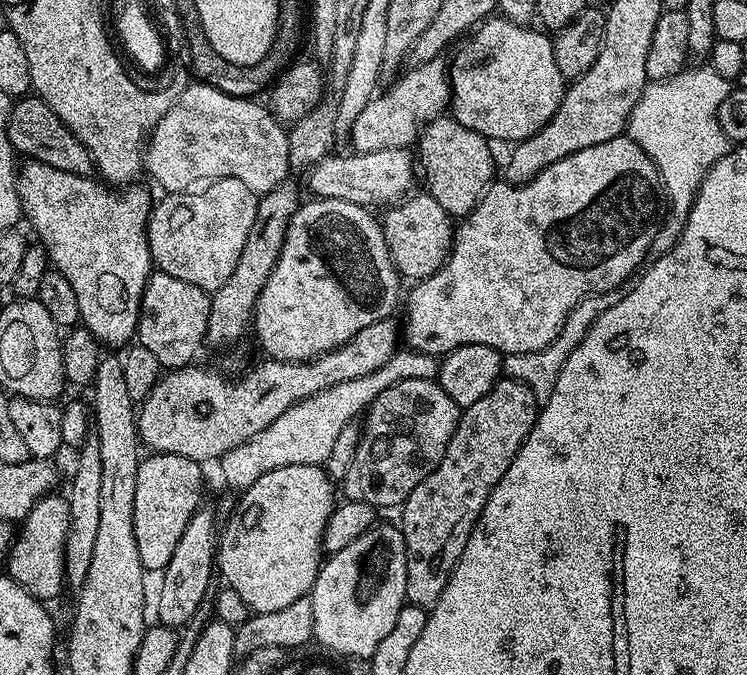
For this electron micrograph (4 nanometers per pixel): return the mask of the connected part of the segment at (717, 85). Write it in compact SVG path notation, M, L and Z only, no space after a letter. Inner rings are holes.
M711 66L685 67L674 78L653 80L644 86L642 98L628 119L626 135L656 164L664 183L664 194L670 215L660 225L654 242L650 242L648 260L662 258L678 242L690 216L696 191L710 169L730 151L730 142L722 134L720 107L730 90L730 82Z

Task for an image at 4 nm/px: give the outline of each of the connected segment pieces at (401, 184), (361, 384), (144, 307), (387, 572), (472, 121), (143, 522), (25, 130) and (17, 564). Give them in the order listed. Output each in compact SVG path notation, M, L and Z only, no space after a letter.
M408 148L359 152L352 156L329 154L307 173L308 188L313 197L325 200L338 198L342 202L354 202L369 210L376 210L379 204L391 206L413 191L412 183L418 180L418 168Z
M397 350L390 362L382 366L382 370L374 370L374 374L365 374L362 378L350 378L350 382L338 382L338 386L330 386L330 390L322 390L290 406L290 410L274 418L274 422L270 422L266 430L219 457L220 472L230 487L243 490L254 486L254 482L262 478L262 474L270 474L270 470L278 470L282 466L323 465L330 458L330 450L334 450L338 433L367 410L374 398L378 398L378 394L386 390L386 386L394 386L394 382L406 378L436 380L437 376L437 357L411 350Z
M159 270L149 276L144 293L140 299L140 317L136 327L135 339L146 350L158 358L161 369L175 370L185 367L196 356L199 348L205 347L204 335L210 322L210 306L212 297L198 286L190 286L190 282L182 282L182 278L174 278Z
M377 522L370 530L366 530L366 534L354 538L346 550L331 553L321 563L310 595L314 606L312 635L315 643L340 656L371 658L374 650L378 650L378 642L390 634L406 603L406 538L400 533L399 527L395 523Z
M489 18L459 45L461 48L452 64L450 60L451 115L459 124L488 137L489 141L519 142L530 138L554 118L564 97L566 81L558 70L558 62L554 62L553 37L547 31L535 32L533 28L505 18Z
M165 452L145 455L140 461L138 478L134 482L134 538L138 541L138 558L142 558L142 566L149 573L164 571L190 518L194 518L196 511L202 507L204 472L200 468L203 467L199 460Z
M29 94L13 103L12 113L8 119L8 137L13 152L25 152L28 160L37 160L46 166L66 170L70 174L93 175L92 156L86 150L86 146L82 146L80 139L65 126L62 118L58 118L58 114L54 114L54 110L50 110L50 106L35 94Z
M67 495L43 496L19 521L12 547L8 550L6 574L15 584L22 586L34 599L49 602L66 588L64 579L64 555L66 534L70 530L70 506Z

